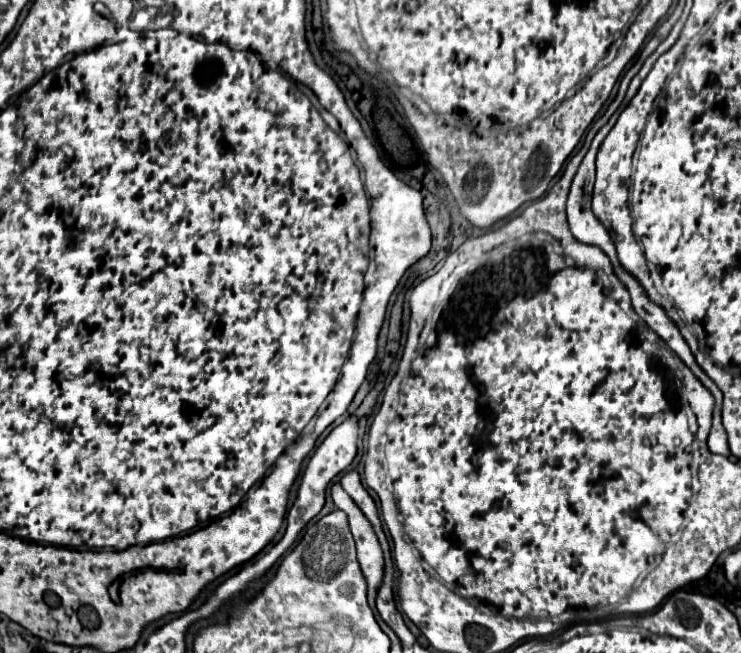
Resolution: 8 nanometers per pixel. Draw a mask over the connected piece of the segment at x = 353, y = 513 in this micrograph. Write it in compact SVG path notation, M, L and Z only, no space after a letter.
M333 484L331 496L333 496L335 506L349 516L351 534L353 534L355 544L357 544L357 560L361 564L361 570L363 570L365 578L367 578L369 606L375 612L375 618L379 618L377 608L375 608L375 596L377 596L377 588L383 580L383 552L381 552L381 546L377 542L373 526L369 524L365 514L357 508L357 504L353 504L353 498L349 498L349 494L341 488L341 484Z

